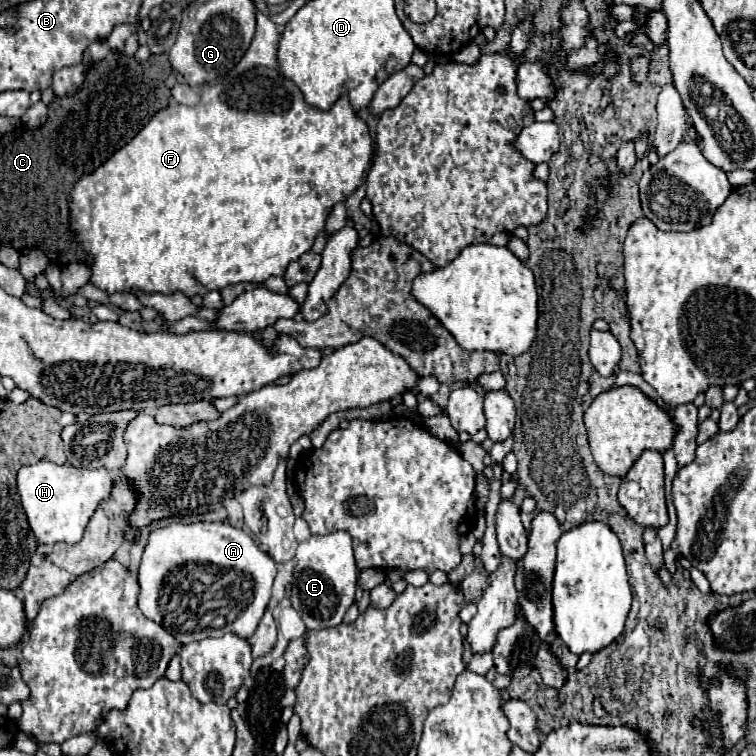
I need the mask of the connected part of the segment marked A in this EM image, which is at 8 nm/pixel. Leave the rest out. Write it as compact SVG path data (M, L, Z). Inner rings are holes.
M172 522L148 534L148 542L138 566L138 584L140 584L138 608L146 618L164 626L164 630L170 632L180 644L196 642L206 636L220 636L224 632L232 632L238 638L250 638L270 602L274 576L276 576L274 560L266 552L262 552L244 530L234 528L228 522L194 522L194 524ZM186 562L210 564L222 572L222 578L218 582L220 586L218 590L214 590L214 600L220 602L222 606L208 614L190 610L190 614L182 614L178 622L170 622L170 618L162 618L162 614L172 614L174 606L170 606L170 602L160 604L164 578L176 566L182 566ZM218 618L224 618L224 624L220 628L214 626L214 620Z

